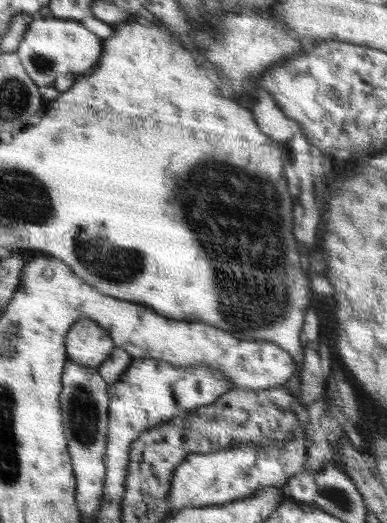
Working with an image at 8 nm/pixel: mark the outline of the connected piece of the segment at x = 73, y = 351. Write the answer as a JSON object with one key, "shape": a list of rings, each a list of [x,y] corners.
{"shape":[[[77,321],[65,339],[66,355],[74,363],[97,369],[115,348],[112,338],[95,321]]]}

